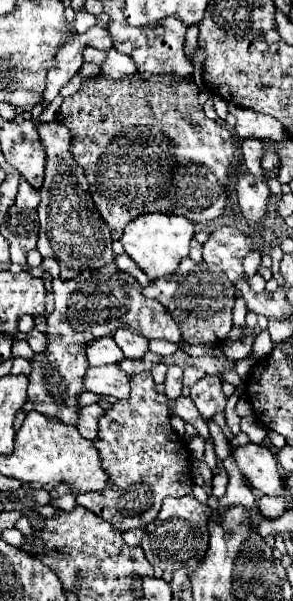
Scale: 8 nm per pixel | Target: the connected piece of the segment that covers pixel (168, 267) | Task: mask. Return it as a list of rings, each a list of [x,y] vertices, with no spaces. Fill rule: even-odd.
[[[151,213],[141,215],[133,219],[121,237],[121,243],[125,247],[125,253],[151,277],[153,281],[159,277],[169,277],[183,257],[189,255],[189,241],[195,235],[195,227],[187,217],[183,215],[163,215],[163,213]]]

